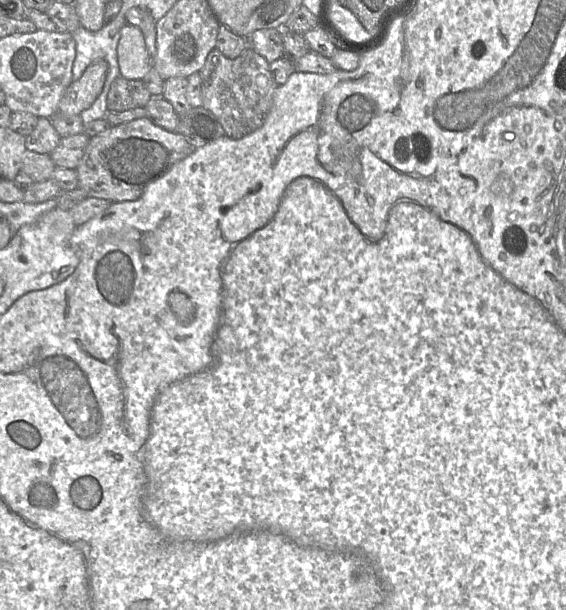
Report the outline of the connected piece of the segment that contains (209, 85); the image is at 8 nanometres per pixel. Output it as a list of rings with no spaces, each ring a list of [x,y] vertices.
[[[248,46],[240,56],[229,59],[214,48],[199,73],[202,80],[202,106],[217,117],[226,136],[240,139],[263,125],[278,87],[269,63],[263,56]]]

